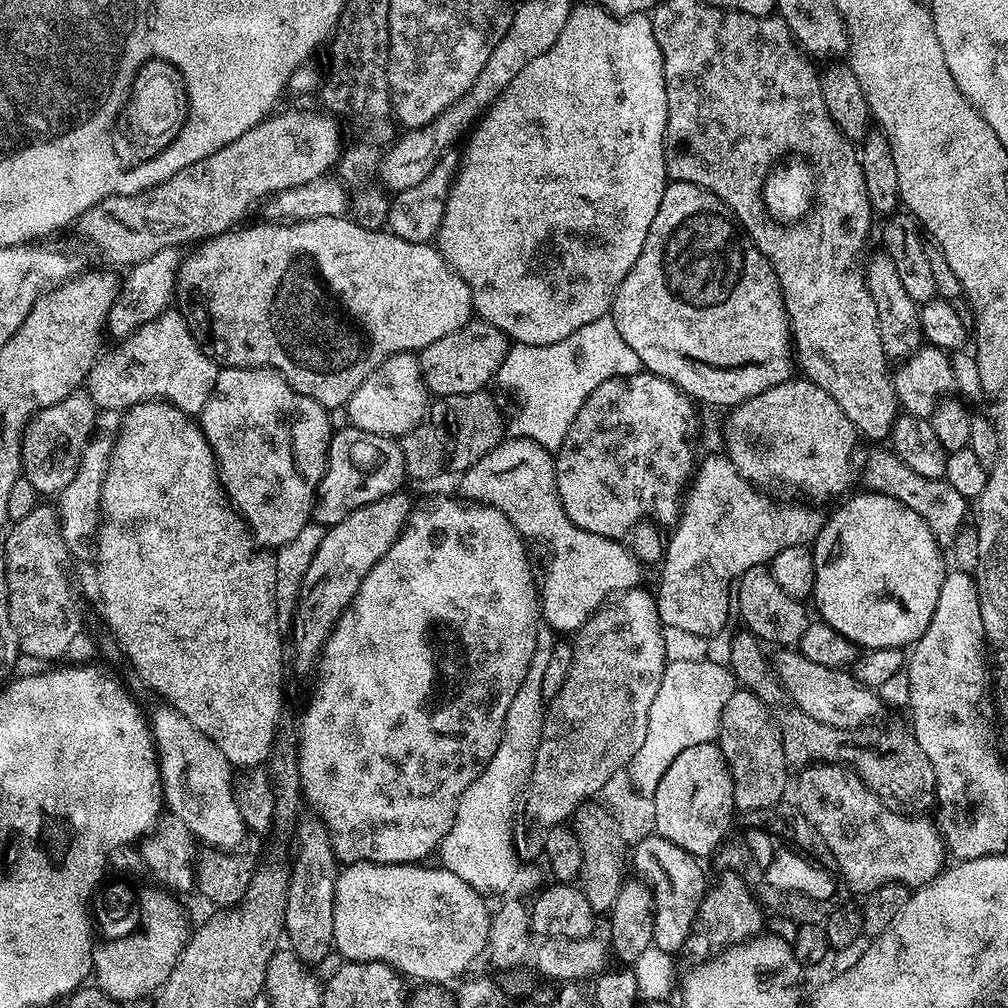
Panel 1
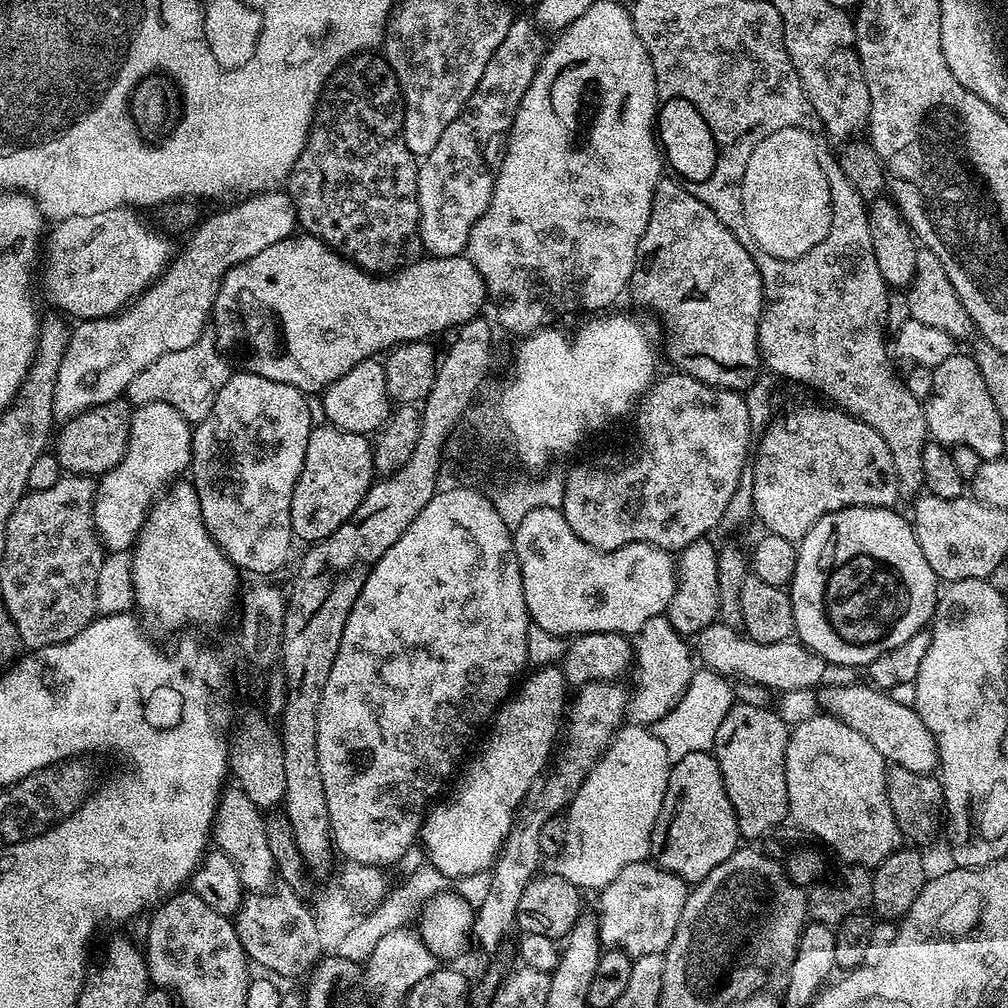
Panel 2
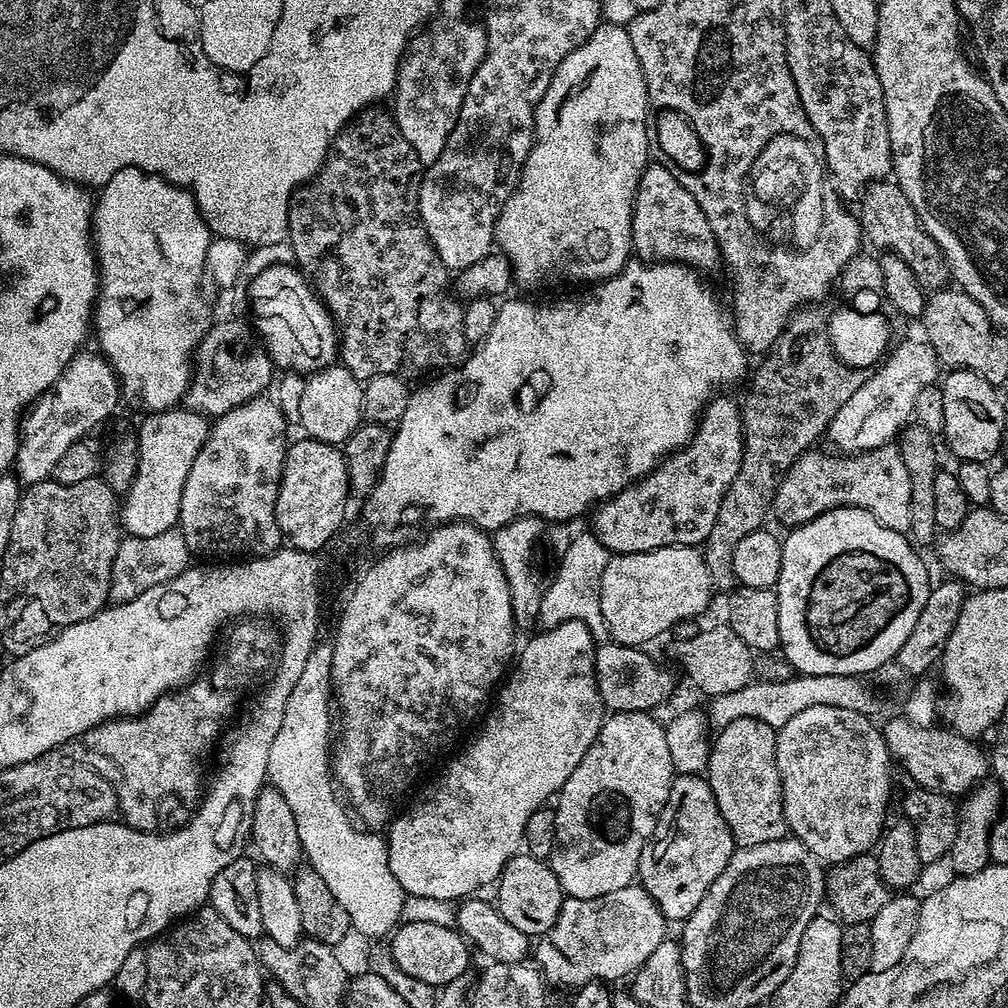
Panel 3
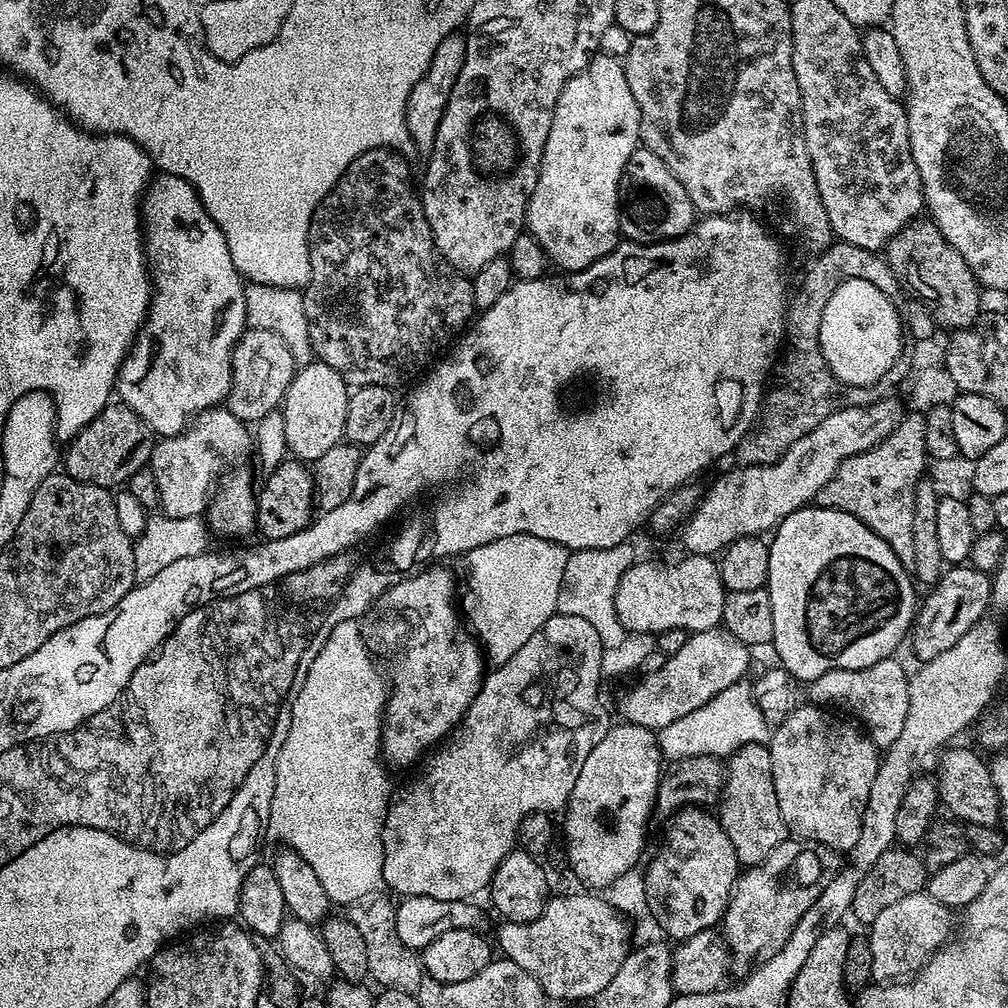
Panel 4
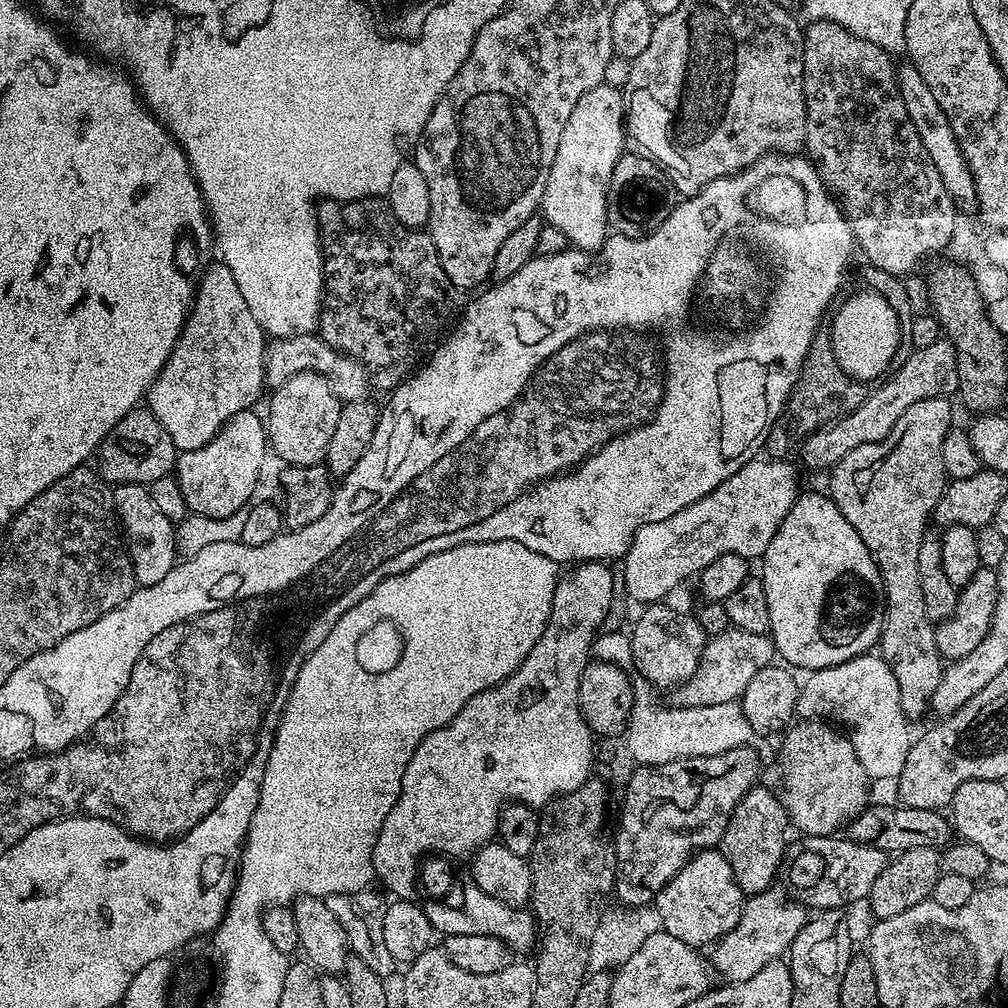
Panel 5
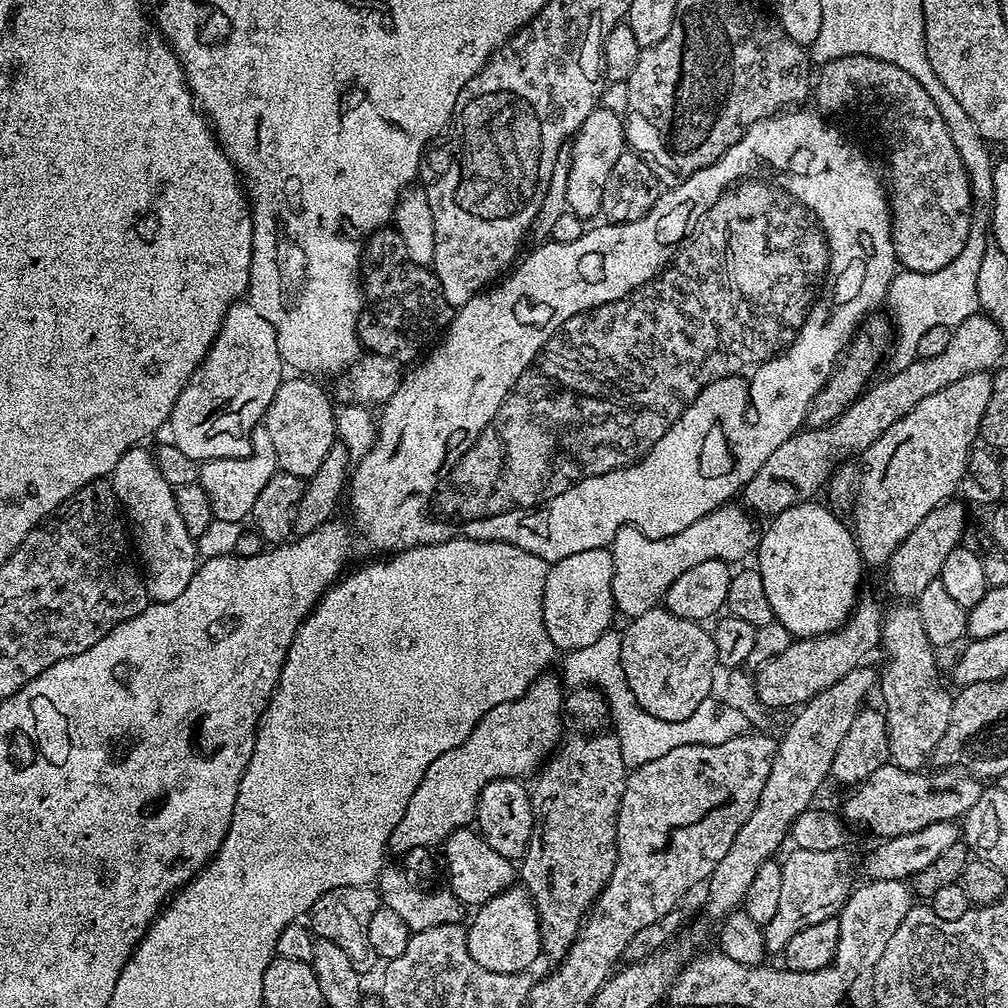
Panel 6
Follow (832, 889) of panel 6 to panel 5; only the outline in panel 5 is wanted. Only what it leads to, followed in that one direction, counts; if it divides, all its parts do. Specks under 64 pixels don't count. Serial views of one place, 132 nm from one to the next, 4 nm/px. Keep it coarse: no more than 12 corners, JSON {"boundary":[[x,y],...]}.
{"boundary":[[773,886],[747,897],[716,941],[721,981],[754,978],[808,923],[805,905]]}

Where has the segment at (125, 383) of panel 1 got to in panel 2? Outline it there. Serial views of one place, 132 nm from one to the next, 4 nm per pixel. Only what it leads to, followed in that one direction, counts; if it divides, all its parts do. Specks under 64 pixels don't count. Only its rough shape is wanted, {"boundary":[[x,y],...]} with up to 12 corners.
{"boundary":[[211,331],[162,354],[128,386],[189,422],[212,412],[230,367]]}

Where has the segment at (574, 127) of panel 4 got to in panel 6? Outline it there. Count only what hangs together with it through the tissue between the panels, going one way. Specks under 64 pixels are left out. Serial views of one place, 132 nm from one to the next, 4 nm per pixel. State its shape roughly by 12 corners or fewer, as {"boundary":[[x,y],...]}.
{"boundary":[[596,107],[570,144],[575,216],[594,217],[626,150],[621,113]]}

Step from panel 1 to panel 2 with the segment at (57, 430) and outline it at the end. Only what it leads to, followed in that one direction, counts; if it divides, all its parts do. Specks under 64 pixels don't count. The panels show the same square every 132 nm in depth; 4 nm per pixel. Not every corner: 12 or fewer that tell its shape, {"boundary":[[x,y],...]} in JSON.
{"boundary":[[113,402],[63,421],[54,459],[99,478],[128,449],[133,409]]}

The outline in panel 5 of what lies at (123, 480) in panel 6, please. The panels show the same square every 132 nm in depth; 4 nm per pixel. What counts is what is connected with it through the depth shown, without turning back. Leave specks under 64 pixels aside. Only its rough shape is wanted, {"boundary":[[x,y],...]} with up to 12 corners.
{"boundary":[[142,484],[112,503],[139,587],[178,563],[177,525]]}

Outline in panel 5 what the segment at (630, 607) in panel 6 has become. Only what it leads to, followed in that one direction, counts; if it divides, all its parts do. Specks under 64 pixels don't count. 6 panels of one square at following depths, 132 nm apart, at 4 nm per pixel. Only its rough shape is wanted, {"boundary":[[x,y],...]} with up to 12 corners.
{"boundary":[[757,458],[636,531],[622,588],[665,599],[714,558],[763,557],[798,495]]}

